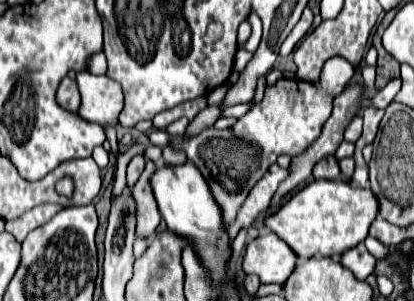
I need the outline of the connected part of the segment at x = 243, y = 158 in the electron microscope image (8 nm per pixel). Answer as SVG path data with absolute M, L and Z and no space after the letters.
M332 57L324 63L320 79L316 83L300 81L300 79L278 79L274 85L266 87L264 99L254 103L254 107L236 121L230 129L206 129L194 139L184 139L182 135L170 137L170 147L180 149L186 157L202 171L202 175L210 181L212 193L222 207L224 223L230 225L236 219L238 209L248 197L250 189L260 181L260 177L268 171L270 165L276 163L280 155L298 155L302 153L322 131L322 125L332 113L332 103L336 95L340 95L348 81L354 77L352 63L342 57Z

